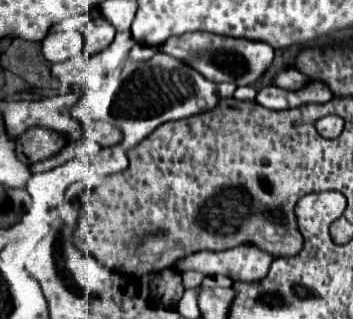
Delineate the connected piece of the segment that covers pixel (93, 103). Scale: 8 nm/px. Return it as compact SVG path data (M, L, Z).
M158 51L150 61L140 61L136 63L134 73L118 85L118 89L112 93L98 95L92 91L90 101L78 101L76 105L80 107L80 113L86 113L90 119L98 121L108 121L116 125L122 133L124 139L122 143L114 145L110 149L110 157L100 157L98 159L98 171L100 173L120 173L128 167L126 151L148 137L158 125L174 119L184 119L192 117L196 113L212 109L220 99L232 97L236 91L234 83L212 83L204 79L200 73L196 73L192 67L184 65L182 61L174 57L166 57L162 51Z

